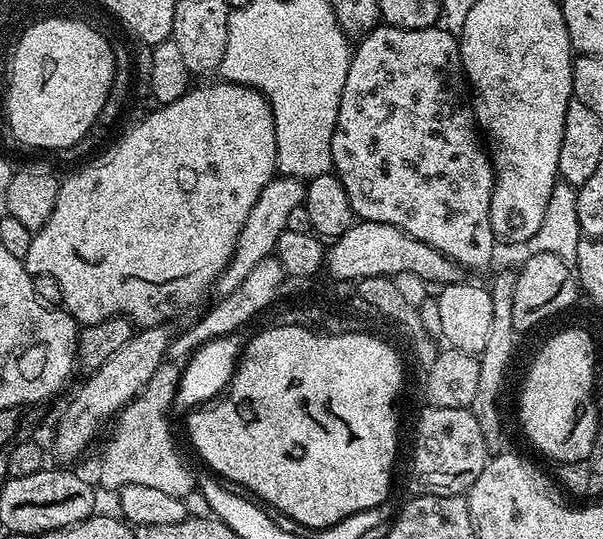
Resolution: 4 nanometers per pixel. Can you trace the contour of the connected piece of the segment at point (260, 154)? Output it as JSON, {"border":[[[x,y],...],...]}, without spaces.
{"border":[[[218,82],[219,84],[203,84],[188,88],[186,94],[181,98],[177,98],[177,102],[169,102],[152,107],[152,112],[144,118],[140,124],[135,124],[123,137],[119,140],[119,145],[111,152],[111,157],[104,164],[95,164],[92,168],[83,168],[80,172],[72,174],[68,180],[64,179],[59,186],[57,194],[57,206],[53,206],[53,214],[49,214],[49,222],[45,222],[45,226],[41,226],[39,231],[34,233],[29,242],[29,254],[25,254],[23,259],[23,267],[28,272],[34,274],[44,272],[49,274],[49,278],[57,278],[57,286],[61,286],[61,298],[63,299],[62,307],[69,315],[80,325],[86,326],[96,324],[97,322],[105,322],[105,318],[113,318],[114,316],[126,316],[132,325],[142,328],[157,327],[159,325],[170,325],[170,320],[178,318],[182,312],[190,310],[194,304],[199,304],[203,300],[203,295],[208,291],[212,291],[213,285],[219,279],[221,273],[227,269],[227,263],[231,260],[231,255],[237,244],[237,238],[241,234],[241,226],[245,226],[245,218],[249,218],[249,210],[253,210],[253,202],[257,202],[257,198],[261,198],[261,190],[265,190],[265,186],[269,186],[269,182],[275,179],[277,175],[277,148],[275,142],[275,123],[273,122],[273,114],[271,107],[267,105],[267,99],[263,97],[263,93],[255,88],[246,88],[243,84],[228,84],[226,82]]]}

